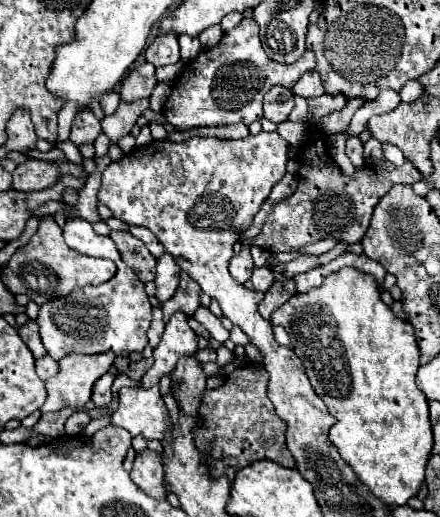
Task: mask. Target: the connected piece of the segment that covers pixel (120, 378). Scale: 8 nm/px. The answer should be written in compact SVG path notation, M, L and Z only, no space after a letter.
M119 373L116 376L116 379L111 388L113 397L118 397L119 390L125 386L141 387L142 385L141 385L141 382L136 382L130 379L127 375L124 375L124 373Z

